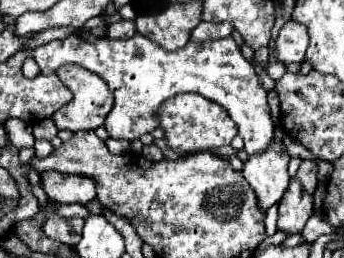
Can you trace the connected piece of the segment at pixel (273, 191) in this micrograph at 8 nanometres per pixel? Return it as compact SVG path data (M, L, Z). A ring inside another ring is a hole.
M272 139L266 151L250 155L244 163L242 175L248 179L250 187L258 195L258 203L262 209L268 209L276 205L284 191L288 189L290 175L288 175L288 163L290 155L286 151L286 145L278 139Z

